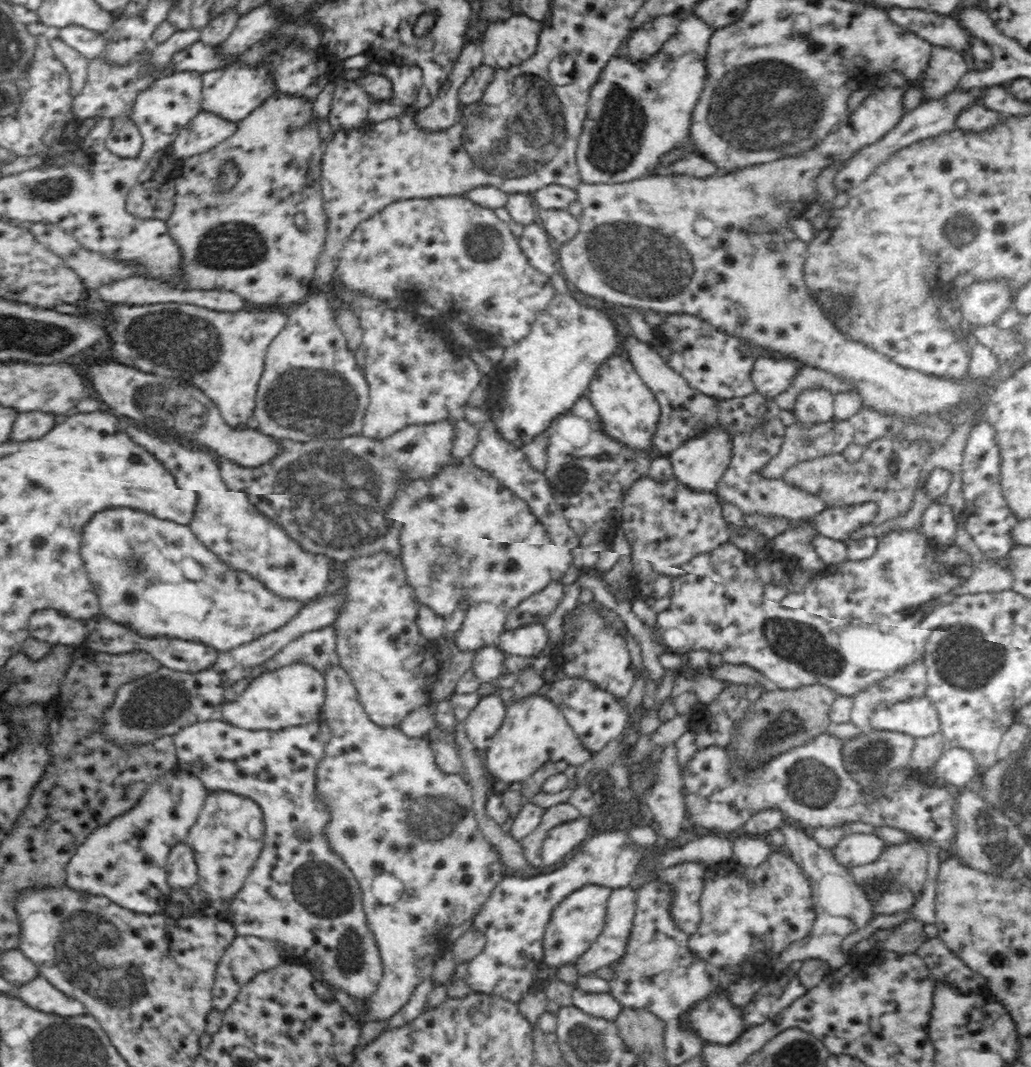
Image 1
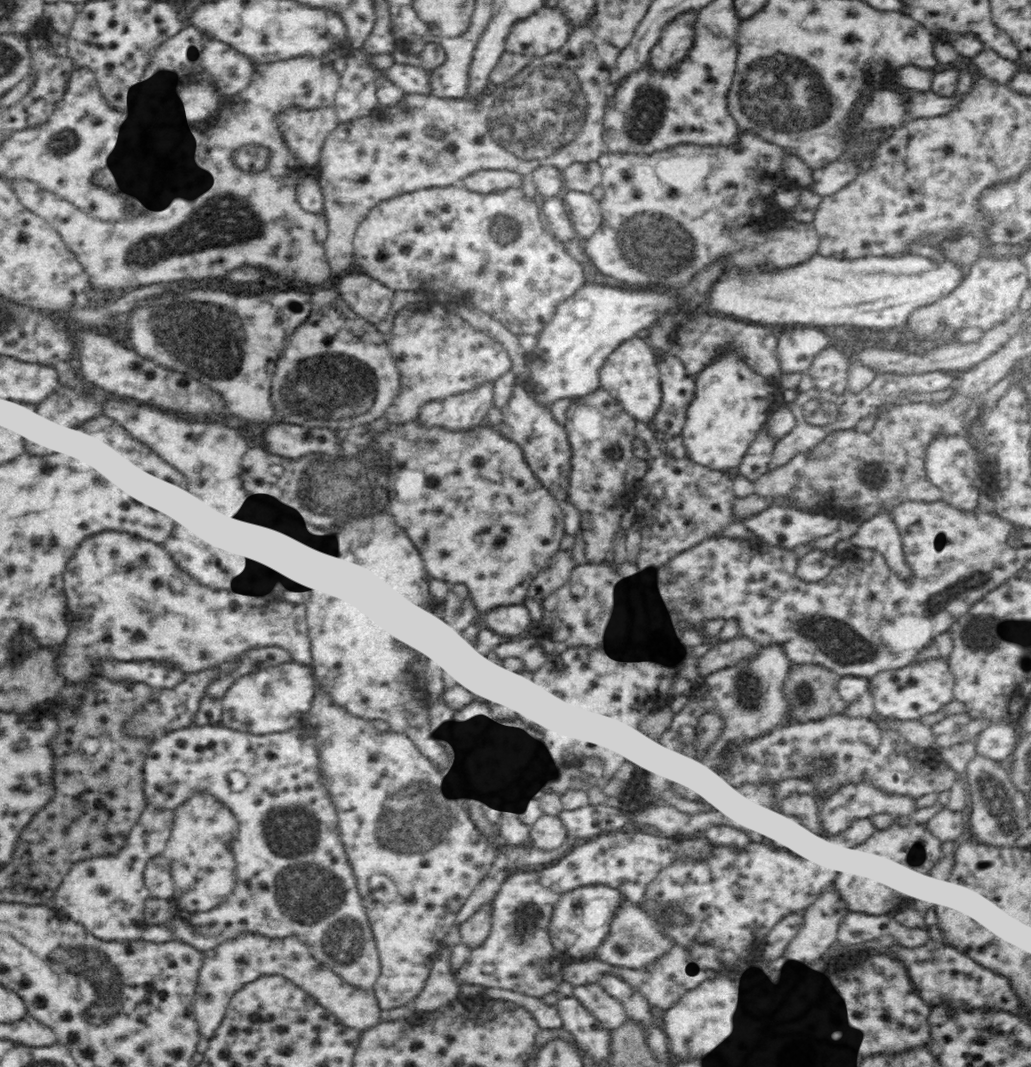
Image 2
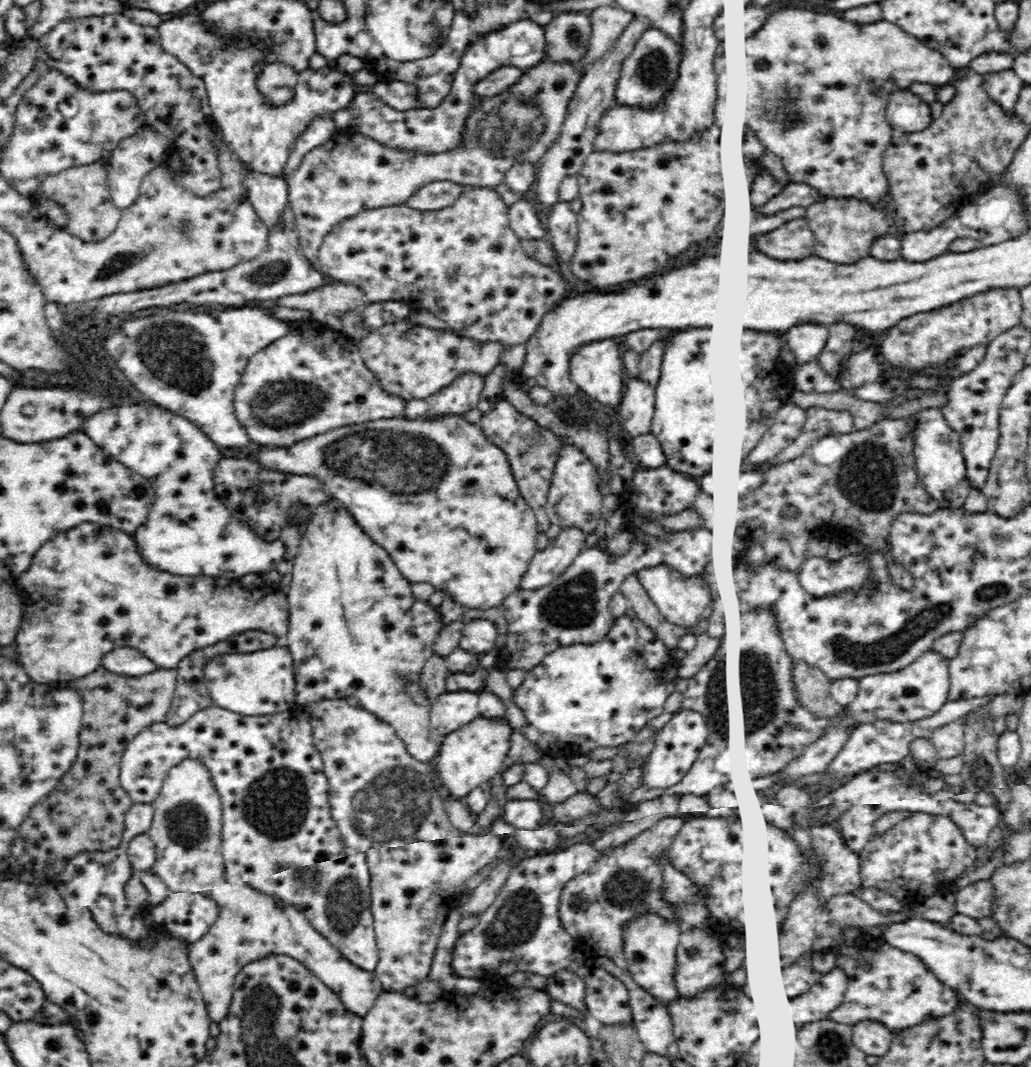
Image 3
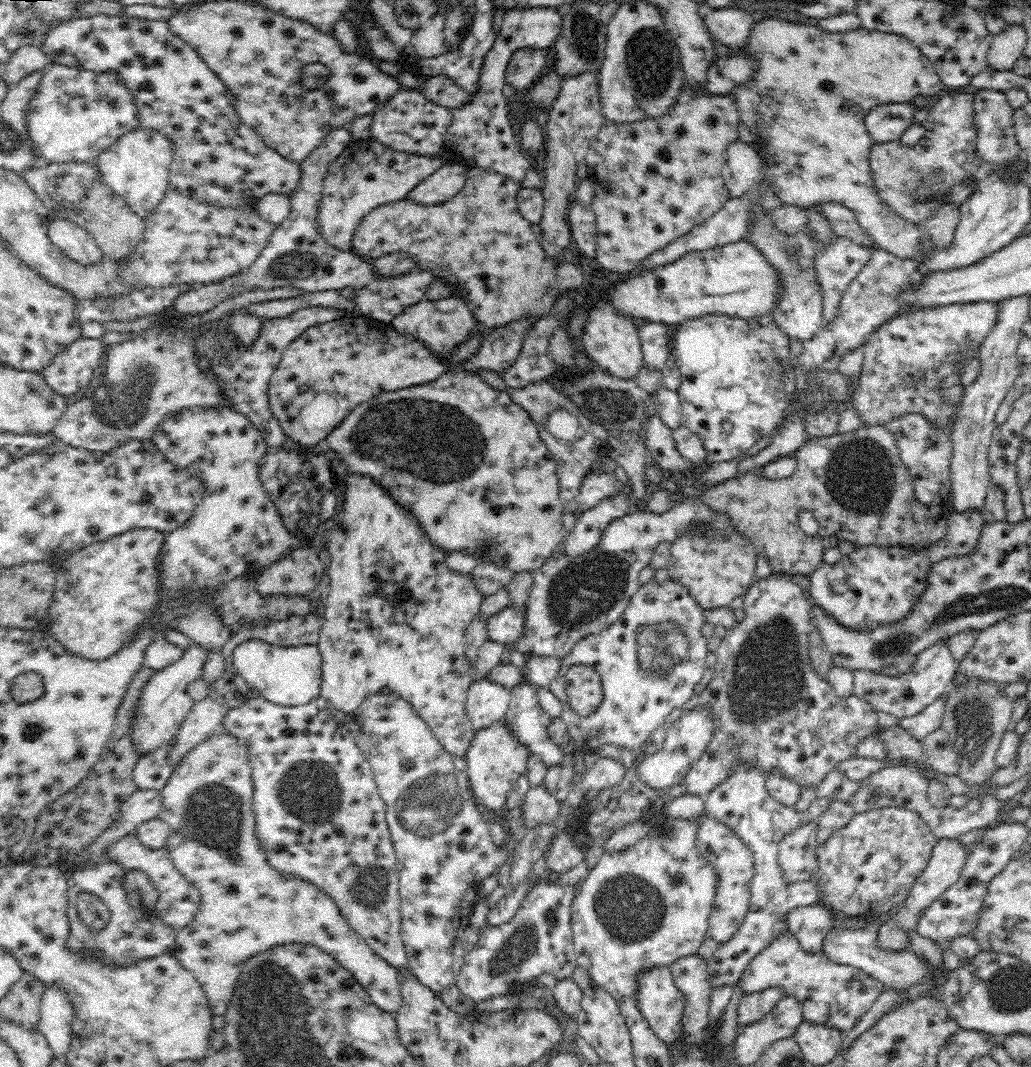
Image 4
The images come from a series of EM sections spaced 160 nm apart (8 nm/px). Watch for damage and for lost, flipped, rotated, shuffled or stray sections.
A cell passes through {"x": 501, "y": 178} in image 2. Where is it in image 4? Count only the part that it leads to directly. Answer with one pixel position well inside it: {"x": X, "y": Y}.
{"x": 446, "y": 182}

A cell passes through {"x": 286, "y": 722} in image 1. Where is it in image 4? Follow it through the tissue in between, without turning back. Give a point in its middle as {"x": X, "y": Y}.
{"x": 289, "y": 676}

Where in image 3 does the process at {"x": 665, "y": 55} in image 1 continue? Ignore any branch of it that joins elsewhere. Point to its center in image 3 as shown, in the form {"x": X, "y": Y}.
{"x": 689, "y": 110}

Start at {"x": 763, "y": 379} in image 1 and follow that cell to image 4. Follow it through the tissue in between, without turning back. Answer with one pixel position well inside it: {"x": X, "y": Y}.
{"x": 800, "y": 315}

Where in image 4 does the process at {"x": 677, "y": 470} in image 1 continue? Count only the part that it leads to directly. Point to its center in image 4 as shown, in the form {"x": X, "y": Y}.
{"x": 737, "y": 377}

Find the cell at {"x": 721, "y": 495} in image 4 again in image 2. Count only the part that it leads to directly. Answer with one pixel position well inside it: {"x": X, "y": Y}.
{"x": 872, "y": 472}

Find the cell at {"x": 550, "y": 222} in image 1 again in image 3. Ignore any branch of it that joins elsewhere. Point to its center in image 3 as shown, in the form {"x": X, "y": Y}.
{"x": 562, "y": 228}

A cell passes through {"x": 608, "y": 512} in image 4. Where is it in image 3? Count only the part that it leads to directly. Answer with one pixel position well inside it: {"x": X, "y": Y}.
{"x": 544, "y": 569}

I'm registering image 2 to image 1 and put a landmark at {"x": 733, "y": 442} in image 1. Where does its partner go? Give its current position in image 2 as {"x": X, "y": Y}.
{"x": 744, "y": 431}

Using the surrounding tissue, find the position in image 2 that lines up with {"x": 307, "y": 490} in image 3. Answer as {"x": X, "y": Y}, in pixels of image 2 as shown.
{"x": 336, "y": 471}

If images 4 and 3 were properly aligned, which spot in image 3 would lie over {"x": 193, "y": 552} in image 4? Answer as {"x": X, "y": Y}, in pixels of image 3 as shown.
{"x": 147, "y": 553}

